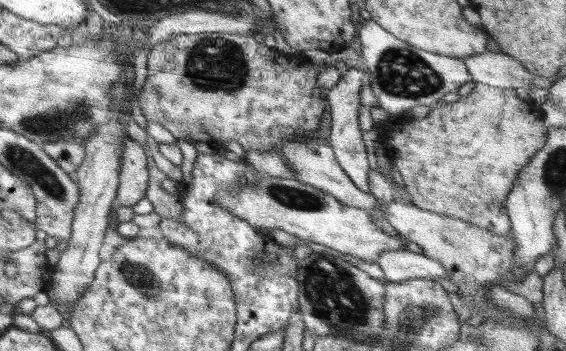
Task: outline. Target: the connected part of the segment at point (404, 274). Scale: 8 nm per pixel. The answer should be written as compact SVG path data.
M410 250L383 251L375 262L384 271L384 279L387 282L403 282L416 278L446 279L449 276L439 261Z

